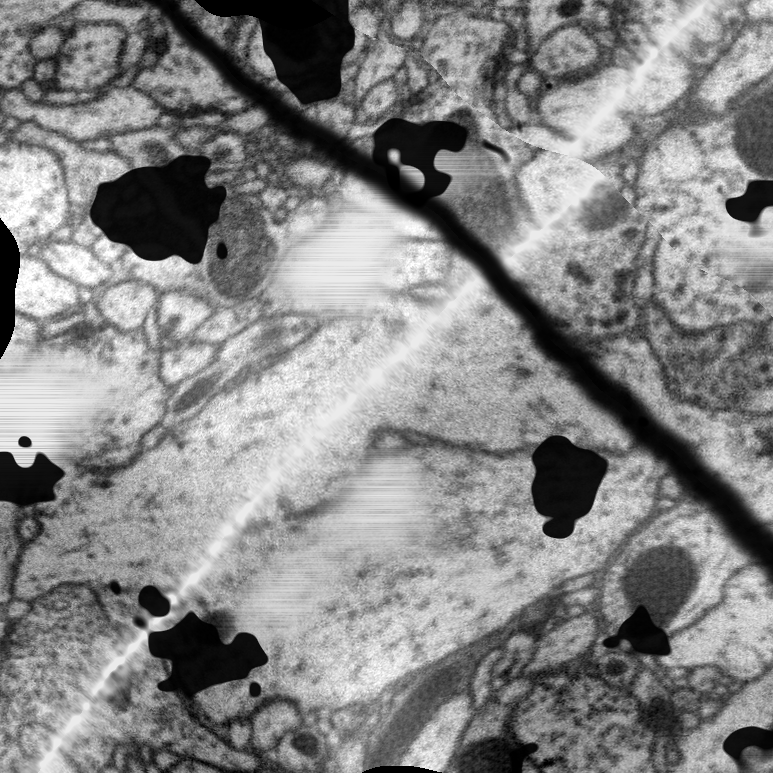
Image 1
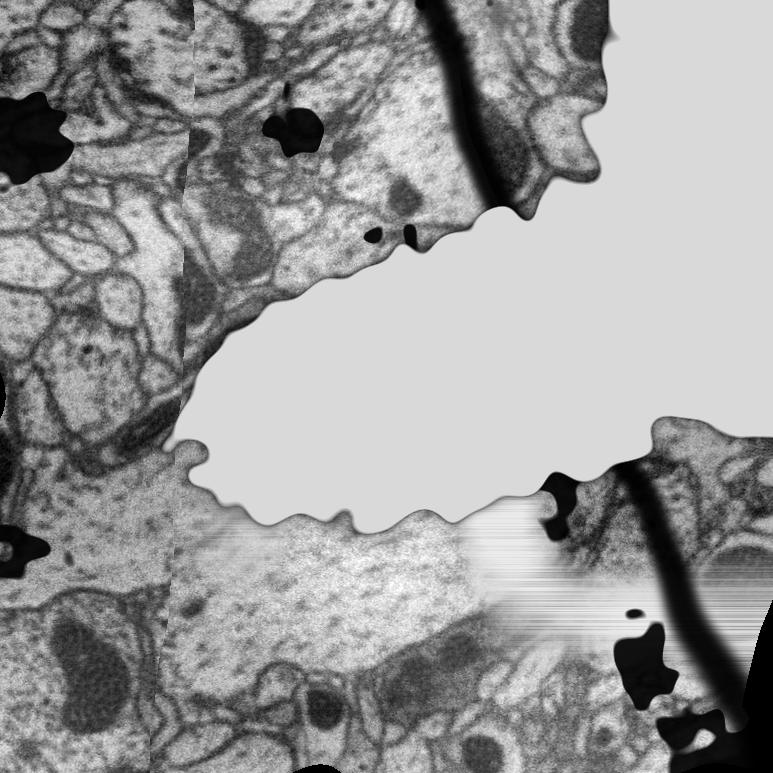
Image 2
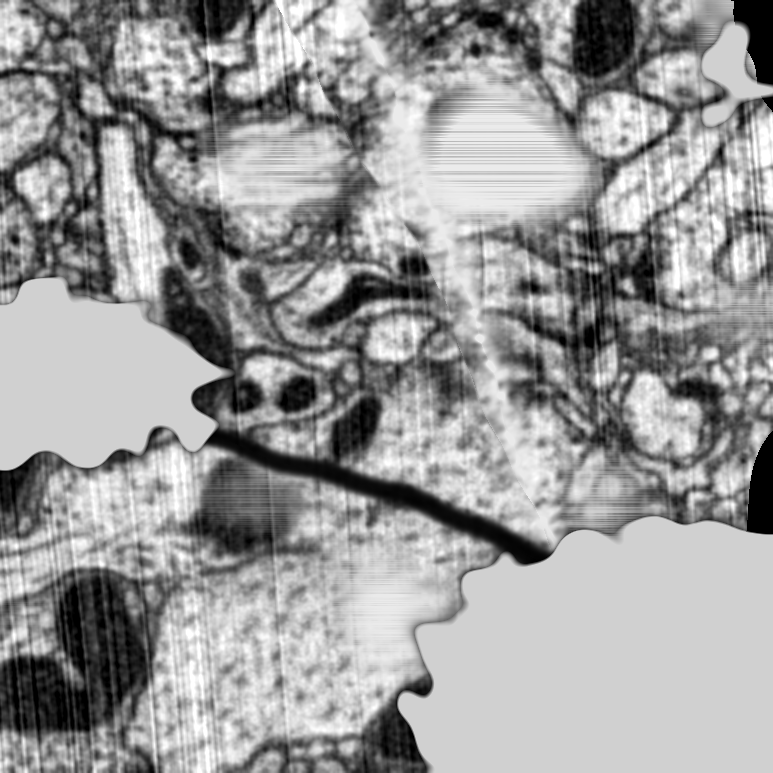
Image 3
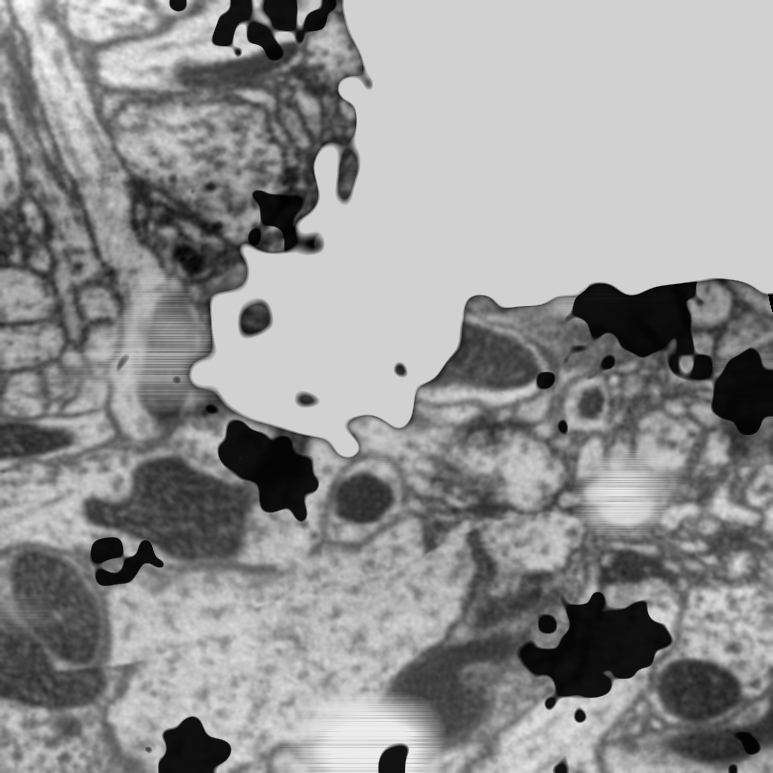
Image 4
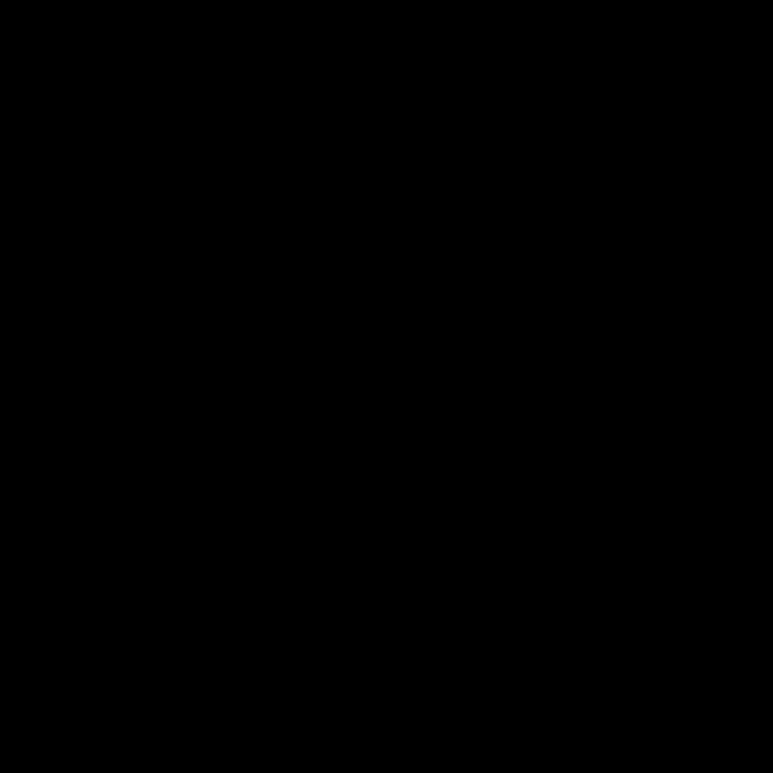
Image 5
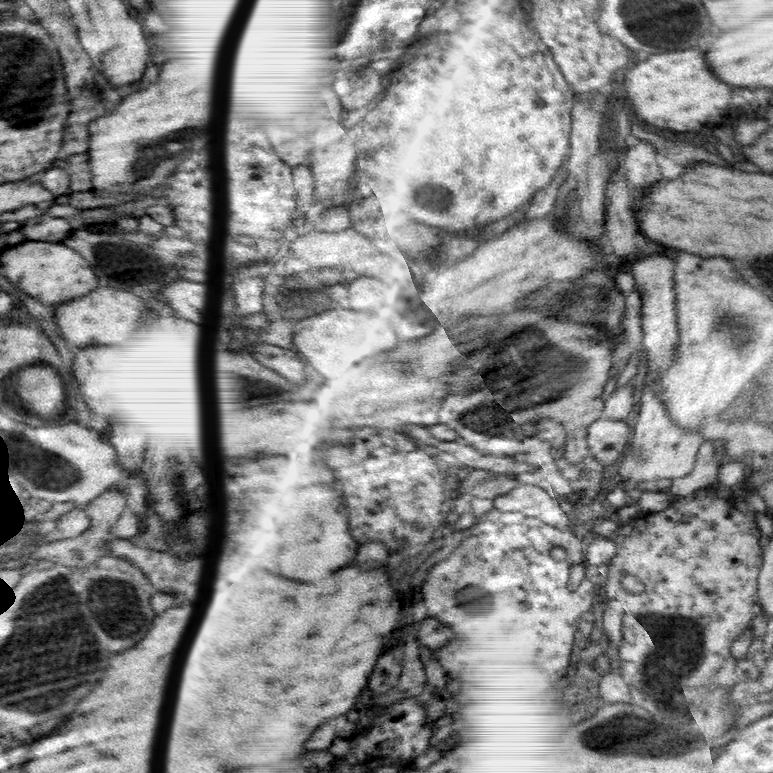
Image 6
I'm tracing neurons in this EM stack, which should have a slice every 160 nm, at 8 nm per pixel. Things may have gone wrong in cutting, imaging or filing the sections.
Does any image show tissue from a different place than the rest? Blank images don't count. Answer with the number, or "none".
none

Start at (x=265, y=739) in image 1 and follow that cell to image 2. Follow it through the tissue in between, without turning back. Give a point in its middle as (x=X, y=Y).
(x=279, y=684)

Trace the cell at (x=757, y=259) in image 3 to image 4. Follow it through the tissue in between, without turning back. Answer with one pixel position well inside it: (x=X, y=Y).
(x=708, y=305)

